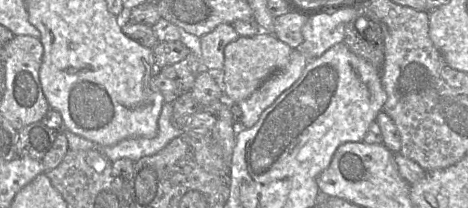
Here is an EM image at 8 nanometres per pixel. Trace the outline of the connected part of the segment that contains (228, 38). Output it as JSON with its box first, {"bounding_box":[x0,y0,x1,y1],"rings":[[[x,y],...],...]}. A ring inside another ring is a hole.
{"bounding_box":[194,24,239,72],"rings":[[[219,24],[216,28],[203,35],[200,39],[194,39],[197,46],[203,68],[209,72],[220,72],[224,67],[225,47],[239,38],[232,24]]]}

